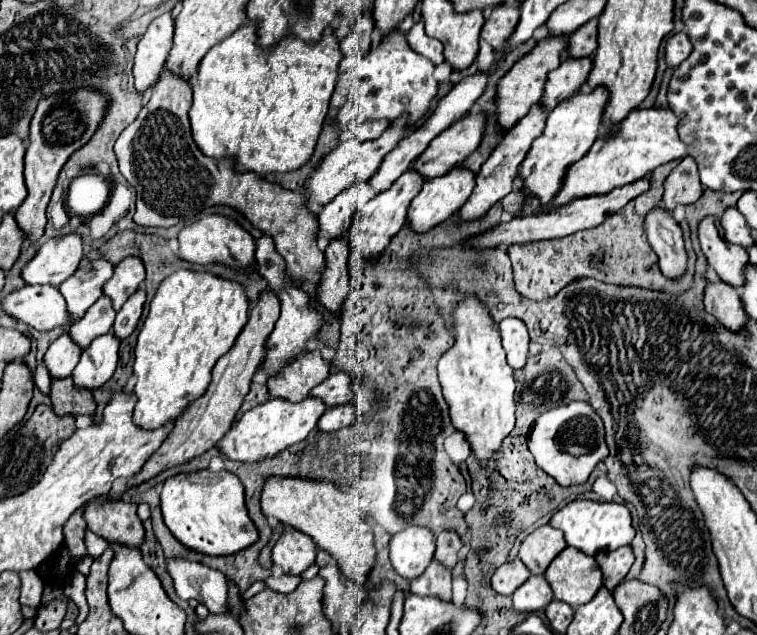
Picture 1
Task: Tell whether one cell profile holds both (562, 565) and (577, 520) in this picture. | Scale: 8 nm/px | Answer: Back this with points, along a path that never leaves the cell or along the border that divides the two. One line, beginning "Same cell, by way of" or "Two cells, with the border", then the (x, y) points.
Two cells, with the border (567, 546), (576, 547), (576, 549), (580, 549), (580, 551), (583, 551), (584, 553), (586, 553), (586, 555), (595, 556)

